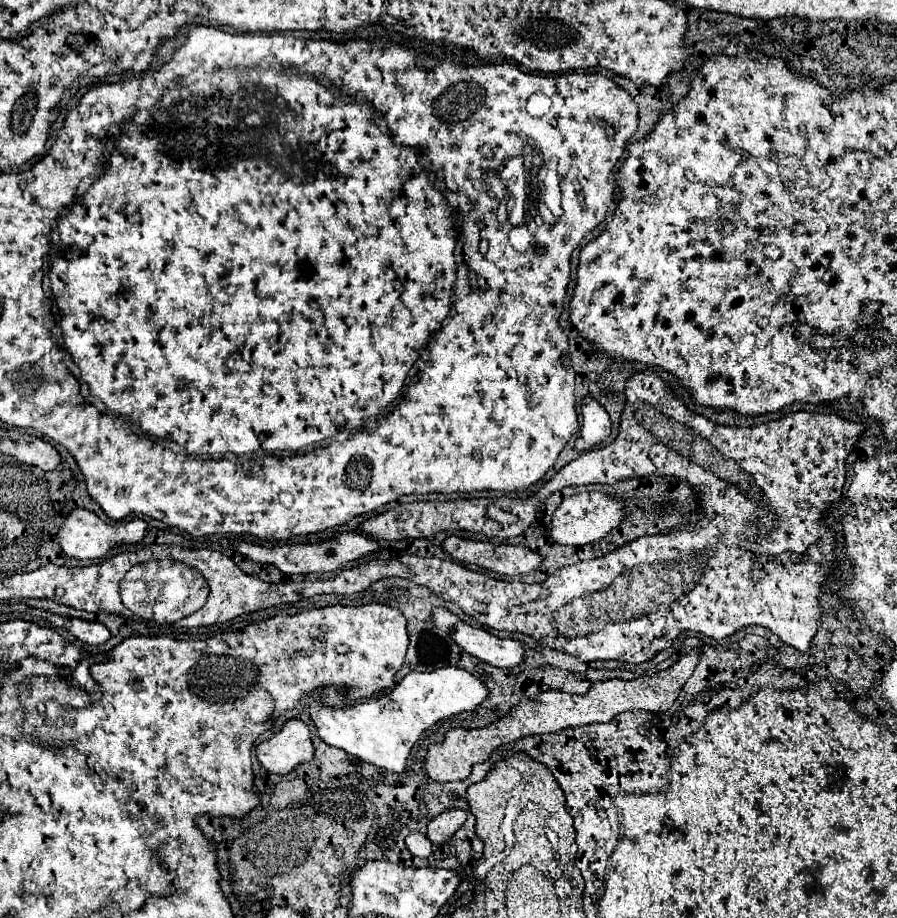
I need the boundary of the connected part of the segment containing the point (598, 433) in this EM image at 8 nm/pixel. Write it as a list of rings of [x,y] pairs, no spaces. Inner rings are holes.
[[[591,396],[583,398],[581,416],[583,416],[583,424],[575,440],[575,450],[585,452],[593,446],[603,444],[603,440],[611,434],[611,418],[605,412],[605,408]]]

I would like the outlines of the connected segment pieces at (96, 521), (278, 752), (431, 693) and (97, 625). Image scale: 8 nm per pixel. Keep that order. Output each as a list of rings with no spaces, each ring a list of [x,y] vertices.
[[[73,510],[61,530],[59,530],[59,544],[63,548],[63,552],[71,558],[79,558],[79,560],[95,560],[95,558],[103,558],[111,548],[115,546],[131,546],[131,544],[139,544],[145,538],[147,532],[147,522],[141,518],[133,518],[125,524],[105,524],[97,514],[89,512],[89,510]]]
[[[297,718],[289,720],[279,734],[257,746],[261,766],[273,774],[289,774],[295,766],[313,760],[313,754],[311,732],[307,724]]]
[[[457,666],[439,668],[433,672],[409,672],[383,698],[369,698],[357,706],[327,708],[315,702],[309,714],[319,730],[319,736],[335,748],[349,752],[369,764],[389,772],[403,772],[405,760],[419,736],[439,720],[447,720],[459,712],[473,712],[489,696],[487,686],[467,670]]]
[[[73,618],[67,628],[69,628],[69,632],[71,632],[73,636],[77,636],[81,642],[93,644],[93,646],[105,644],[105,642],[109,640],[109,636],[111,636],[109,630],[107,630],[107,626],[103,626],[101,622],[87,622],[87,620]]]

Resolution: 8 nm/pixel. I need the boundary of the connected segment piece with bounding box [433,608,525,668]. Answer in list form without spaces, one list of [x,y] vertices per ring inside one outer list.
[[[437,608],[433,618],[435,626],[445,630],[459,648],[491,666],[515,668],[525,660],[525,646],[519,640],[499,638],[483,628],[469,626],[459,616],[443,608]]]

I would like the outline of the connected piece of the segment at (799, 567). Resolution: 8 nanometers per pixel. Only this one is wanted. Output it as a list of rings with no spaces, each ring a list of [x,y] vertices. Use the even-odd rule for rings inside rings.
[[[643,372],[643,374],[637,374],[633,376],[629,382],[627,382],[627,388],[625,388],[625,394],[627,394],[627,404],[625,404],[625,410],[621,414],[621,432],[619,436],[599,448],[599,450],[589,450],[585,454],[581,454],[577,460],[569,462],[567,466],[563,466],[543,488],[539,488],[539,492],[535,492],[533,496],[529,496],[527,500],[521,502],[521,498],[505,498],[505,500],[497,500],[497,504],[491,504],[491,498],[479,498],[479,500],[451,500],[451,502],[411,502],[411,504],[401,504],[389,512],[383,512],[379,516],[373,516],[369,520],[365,520],[361,524],[361,530],[369,532],[373,538],[381,538],[381,540],[405,540],[405,538],[431,538],[435,536],[437,532],[455,532],[455,530],[467,530],[467,532],[481,532],[485,534],[487,538],[513,538],[513,536],[519,536],[523,534],[531,522],[535,520],[535,512],[541,508],[543,500],[557,492],[557,490],[563,490],[565,486],[585,486],[585,484],[609,484],[609,482],[617,482],[617,480],[623,480],[623,478],[645,478],[645,476],[651,476],[651,474],[657,474],[657,476],[677,476],[681,480],[687,480],[691,482],[693,486],[697,486],[695,490],[699,492],[699,498],[703,500],[703,514],[699,514],[699,522],[689,526],[689,530],[681,530],[681,532],[671,532],[671,534],[657,534],[657,536],[645,536],[645,538],[637,538],[613,552],[609,552],[607,556],[603,558],[595,558],[591,562],[579,562],[579,564],[573,564],[567,566],[567,568],[559,568],[557,572],[553,572],[545,582],[541,584],[523,584],[523,582],[503,582],[503,580],[495,580],[487,574],[479,574],[479,572],[471,572],[463,566],[459,566],[457,562],[451,562],[451,560],[427,560],[427,558],[419,558],[419,556],[401,556],[401,558],[393,558],[393,560],[371,560],[367,564],[361,564],[357,568],[349,568],[349,570],[343,570],[341,574],[337,574],[335,578],[329,578],[325,582],[321,580],[303,580],[303,582],[292,582],[285,581],[286,583],[286,602],[290,604],[299,601],[300,598],[311,598],[315,594],[355,594],[355,592],[361,592],[365,590],[371,582],[377,582],[381,578],[387,578],[387,576],[399,576],[399,578],[407,578],[415,584],[421,584],[421,586],[427,586],[429,590],[433,590],[435,594],[439,594],[443,600],[447,602],[453,602],[457,606],[461,606],[467,614],[475,616],[479,622],[485,622],[485,624],[493,624],[495,630],[505,630],[505,632],[521,632],[521,634],[529,634],[531,638],[535,638],[537,642],[545,642],[549,648],[553,650],[561,650],[565,654],[571,654],[571,656],[577,656],[579,660],[583,662],[593,662],[593,660],[621,660],[621,662],[627,662],[631,664],[640,664],[651,660],[660,651],[670,647],[674,642],[675,638],[681,634],[681,632],[701,632],[709,638],[715,638],[715,640],[721,640],[721,638],[727,638],[731,636],[733,632],[741,630],[741,628],[747,628],[747,626],[763,626],[763,628],[769,628],[781,642],[793,646],[797,652],[805,652],[809,650],[809,642],[811,638],[815,636],[817,632],[817,626],[819,626],[819,616],[821,616],[821,606],[819,606],[819,596],[821,596],[821,584],[829,578],[829,572],[831,568],[827,564],[821,564],[823,560],[823,554],[819,547],[819,540],[827,540],[827,530],[825,526],[819,522],[825,514],[825,510],[829,510],[825,502],[839,502],[841,500],[841,488],[845,484],[845,458],[849,456],[849,452],[853,450],[853,446],[857,444],[861,432],[863,432],[863,424],[855,424],[855,422],[847,422],[839,416],[825,416],[825,414],[809,414],[809,412],[793,412],[793,414],[787,414],[783,418],[779,418],[777,422],[765,422],[765,424],[759,424],[759,426],[749,426],[749,428],[737,428],[737,426],[719,426],[719,424],[713,424],[711,420],[691,412],[689,408],[685,408],[685,404],[681,400],[675,398],[675,394],[671,394],[669,386],[653,372]],[[469,588],[481,588],[481,598],[465,598],[463,592],[469,592]],[[477,602],[483,602],[487,604],[487,610],[485,612],[477,612],[475,610],[475,604]],[[509,608],[517,608],[517,626],[501,626],[505,624],[505,616],[507,616],[507,622],[509,620]]]

